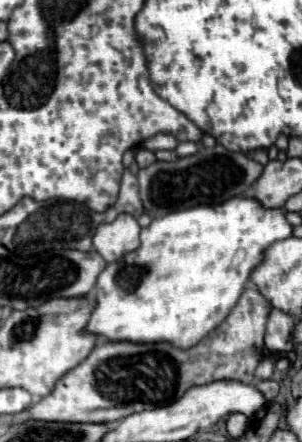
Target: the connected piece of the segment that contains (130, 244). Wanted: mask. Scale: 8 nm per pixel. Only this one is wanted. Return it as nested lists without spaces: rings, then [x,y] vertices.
[[[121,214],[113,222],[97,226],[93,246],[107,262],[115,262],[123,254],[139,248],[139,232],[141,226],[137,220],[129,214]]]

